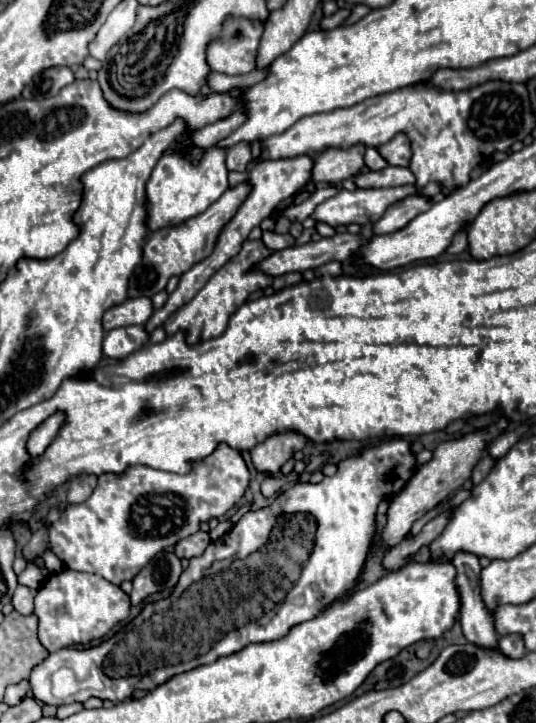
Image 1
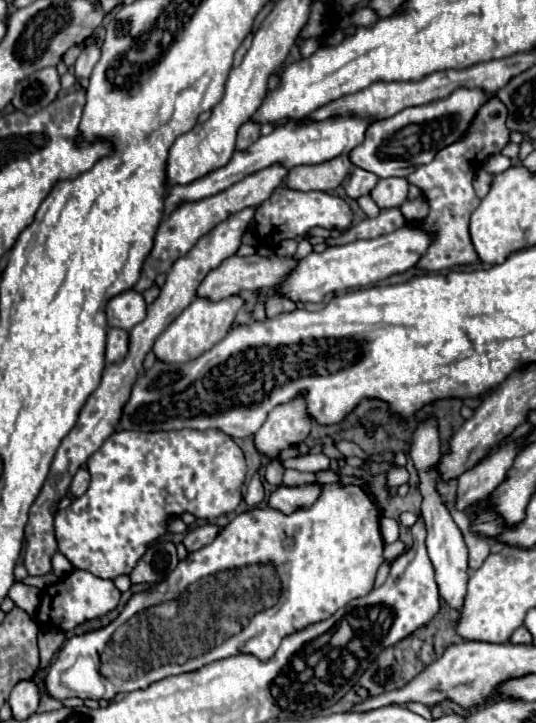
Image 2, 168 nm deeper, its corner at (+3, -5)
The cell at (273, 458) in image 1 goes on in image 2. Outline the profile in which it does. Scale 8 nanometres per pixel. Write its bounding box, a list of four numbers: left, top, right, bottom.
[256,391,312,459]

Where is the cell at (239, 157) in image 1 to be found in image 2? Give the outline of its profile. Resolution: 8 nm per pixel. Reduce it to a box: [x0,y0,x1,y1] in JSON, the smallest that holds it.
[236,121,260,151]

